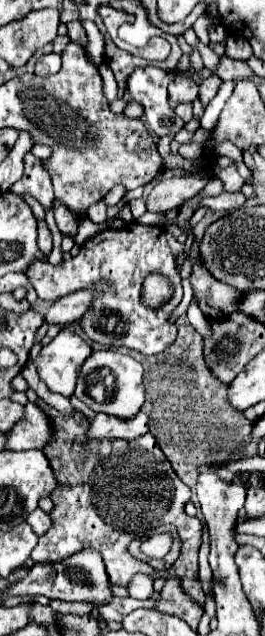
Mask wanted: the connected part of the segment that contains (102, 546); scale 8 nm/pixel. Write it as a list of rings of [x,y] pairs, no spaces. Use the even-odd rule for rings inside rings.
[[[42,400],[38,406],[48,410],[48,414],[52,414],[52,422],[56,422],[56,440],[44,448],[44,454],[48,454],[52,468],[56,468],[56,478],[60,478],[60,486],[64,486],[64,490],[56,490],[56,494],[52,494],[52,528],[32,550],[34,562],[60,562],[84,548],[92,548],[102,554],[110,584],[128,586],[130,578],[138,572],[158,578],[164,572],[134,560],[128,552],[128,544],[140,528],[156,528],[162,524],[174,524],[180,532],[182,550],[178,558],[198,556],[198,548],[202,544],[202,522],[184,512],[184,506],[190,500],[190,490],[174,474],[152,434],[144,434],[138,440],[94,440],[86,436],[90,428],[88,420],[78,414],[64,416]]]

